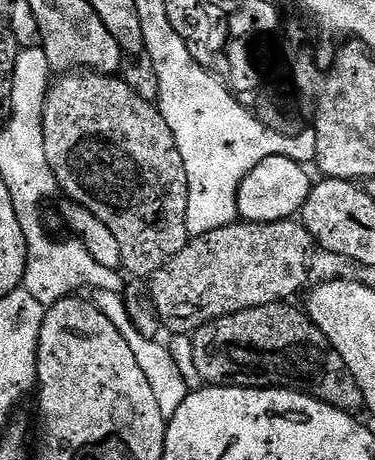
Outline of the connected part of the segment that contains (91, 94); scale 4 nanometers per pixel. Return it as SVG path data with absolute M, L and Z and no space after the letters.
M67 70L56 75L52 79L51 86L47 90L45 106L43 107L43 133L45 134L45 158L55 175L56 185L61 189L66 199L74 204L80 204L89 214L95 214L97 218L109 226L113 238L117 238L117 246L121 246L122 267L128 268L135 276L150 278L155 275L161 266L169 262L176 254L187 245L187 203L189 202L189 182L185 174L185 162L181 162L181 150L177 150L177 142L173 138L173 130L165 122L165 118L159 113L158 107L151 104L143 96L138 96L129 85L115 74L104 74L94 70Z

